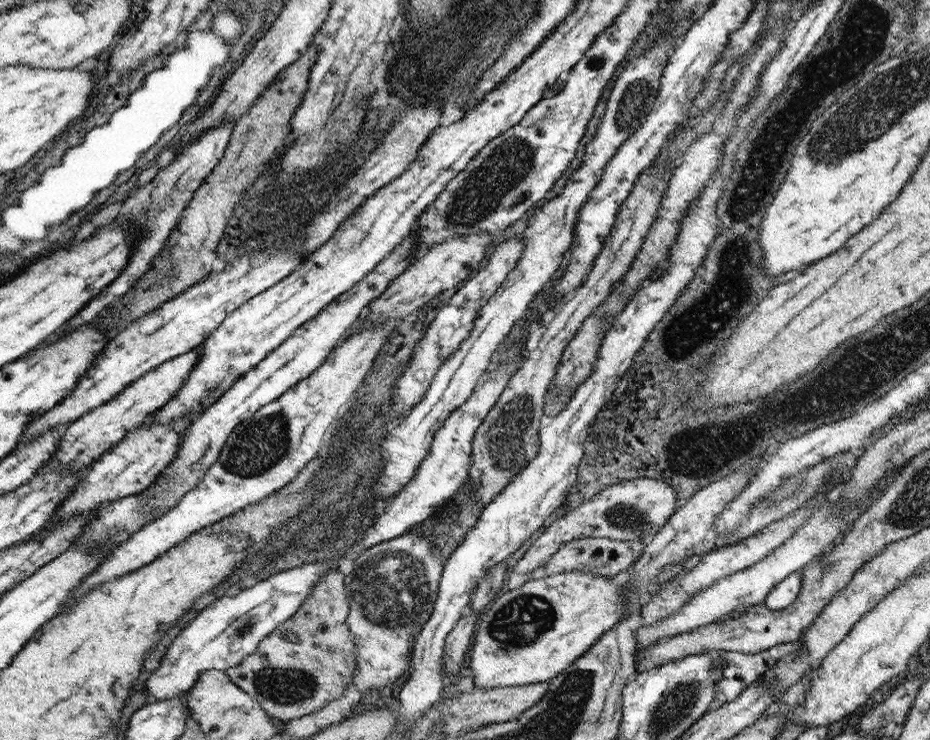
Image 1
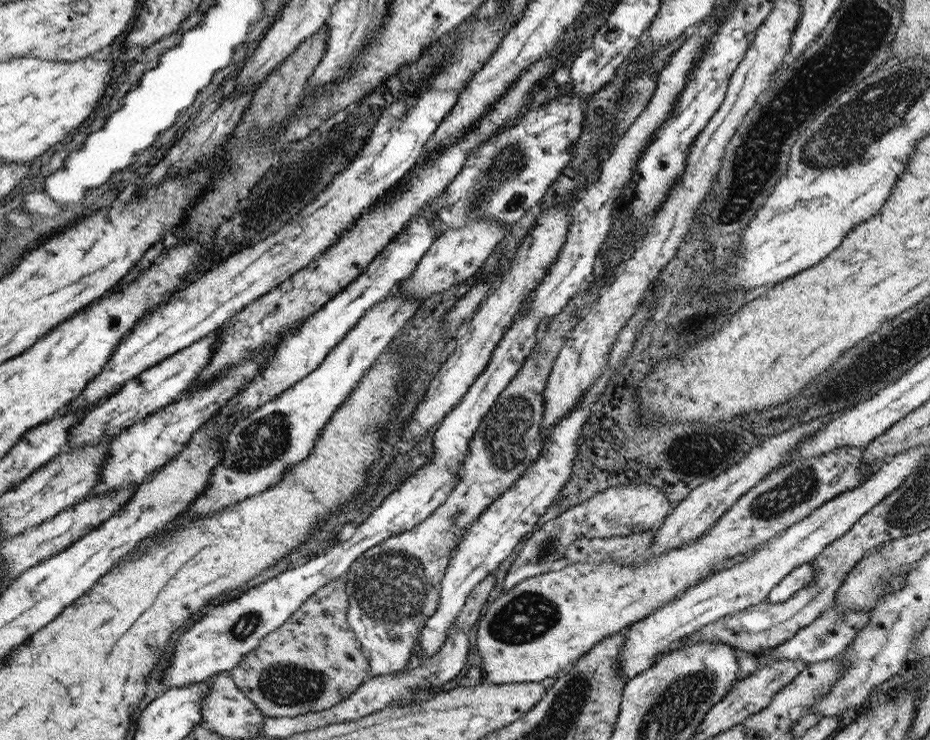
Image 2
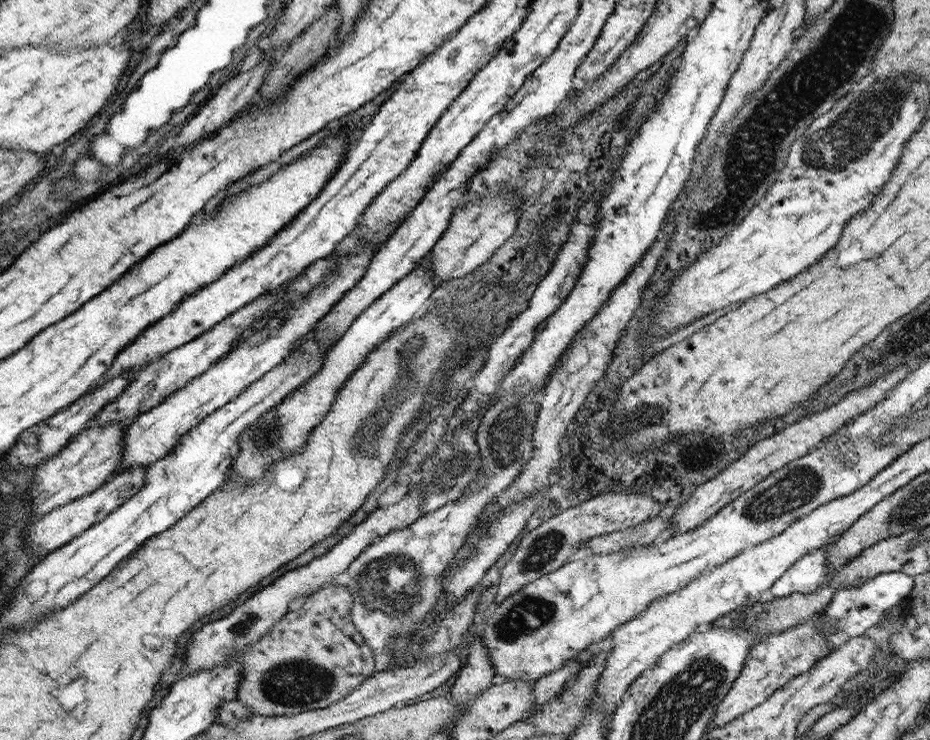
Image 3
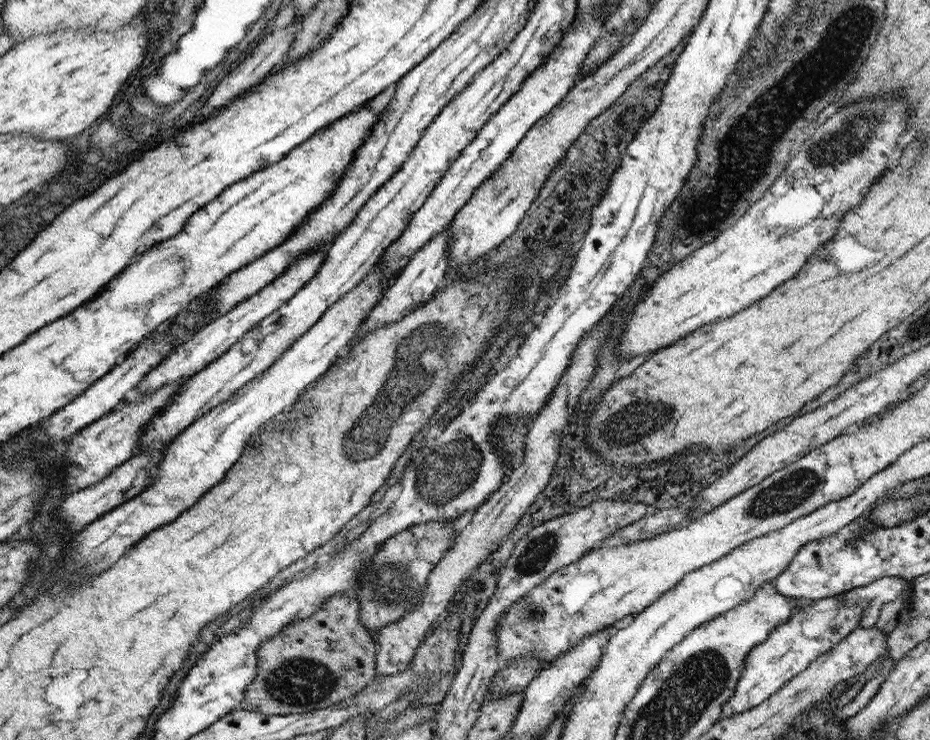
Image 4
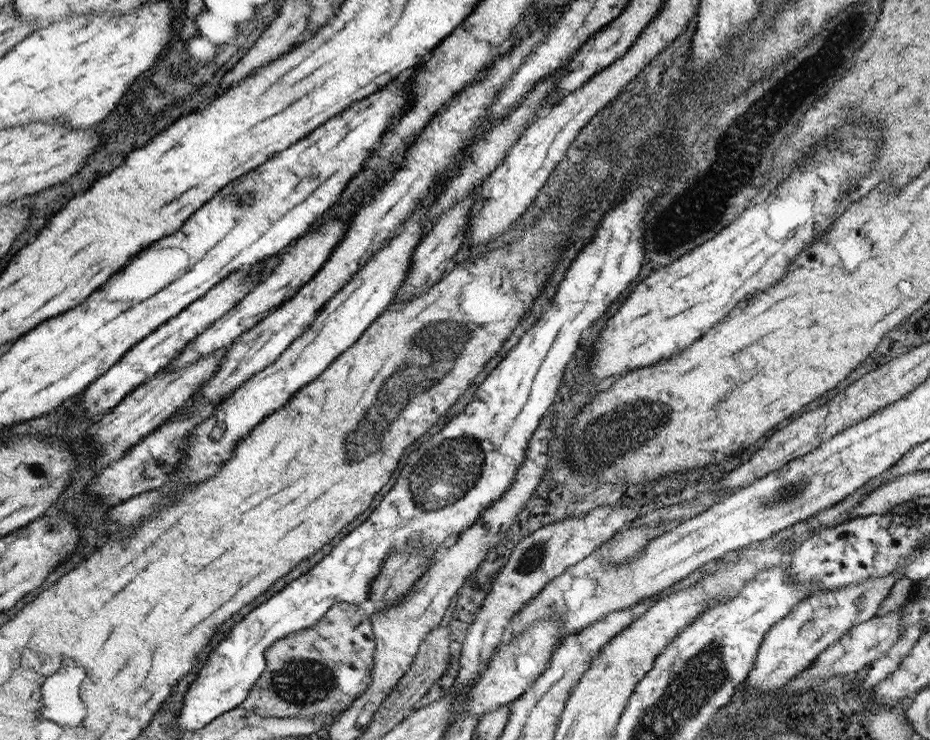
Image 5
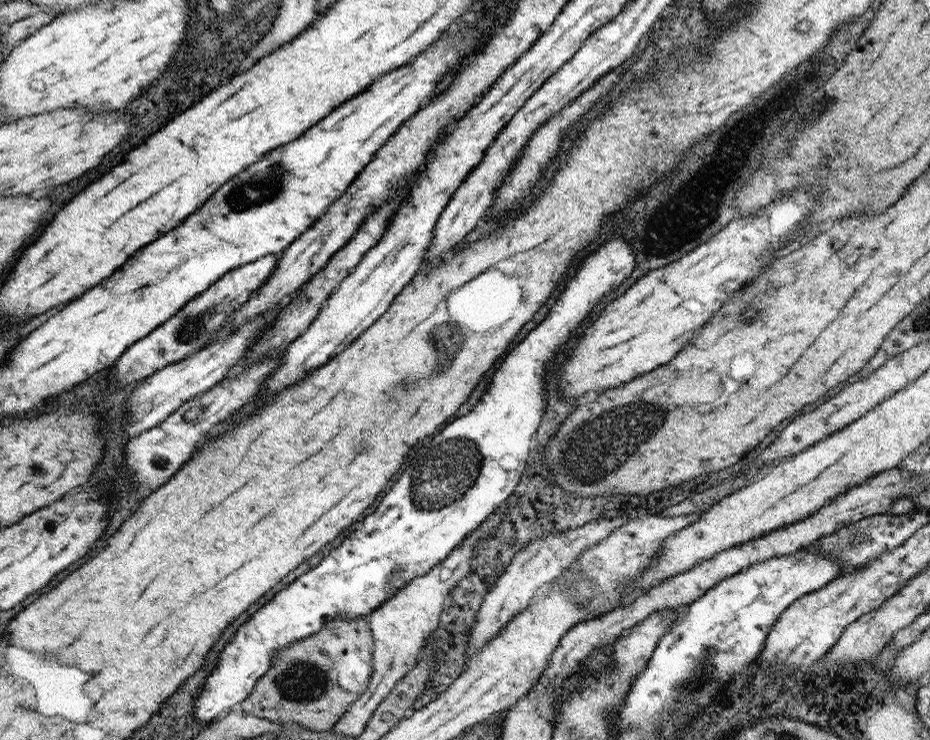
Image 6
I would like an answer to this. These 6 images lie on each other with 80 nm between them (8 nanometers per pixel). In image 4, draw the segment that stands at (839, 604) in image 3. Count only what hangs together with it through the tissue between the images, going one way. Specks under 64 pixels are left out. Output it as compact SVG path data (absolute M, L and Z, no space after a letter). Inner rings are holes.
M899 576L882 577L867 585L846 591L843 593L842 599L847 604L861 604L865 600L869 602L869 607L863 612L863 617L860 617L859 620L859 626L868 628L875 626L878 622L878 616L880 616L880 610L884 604L896 600L901 592L908 593L909 583L909 579Z

